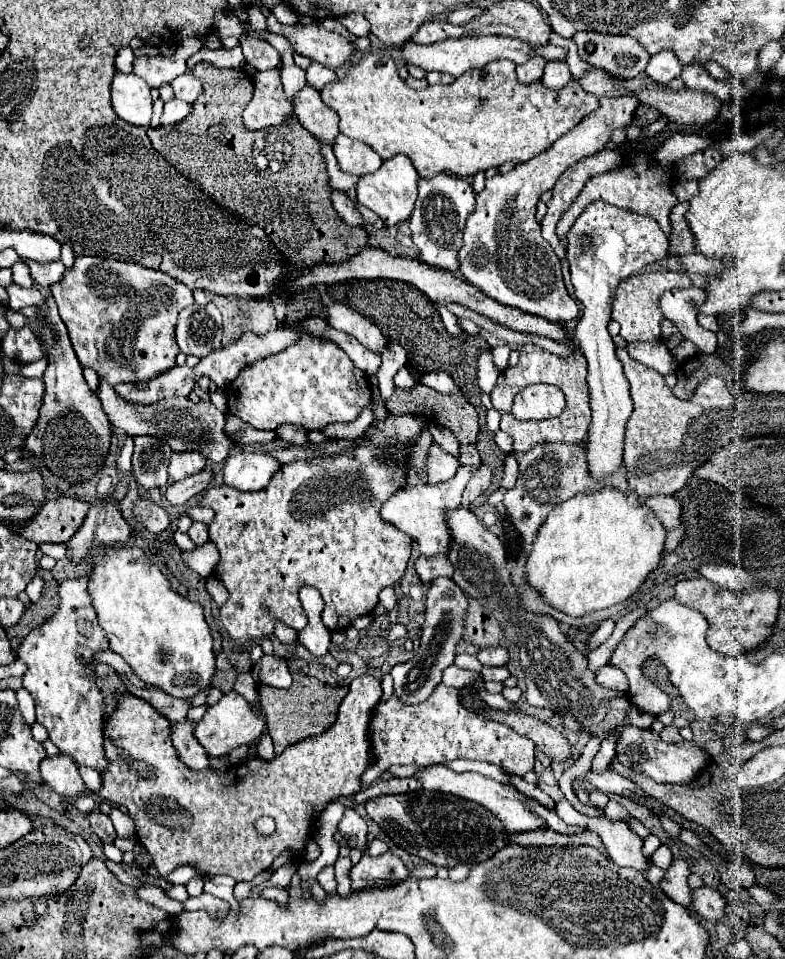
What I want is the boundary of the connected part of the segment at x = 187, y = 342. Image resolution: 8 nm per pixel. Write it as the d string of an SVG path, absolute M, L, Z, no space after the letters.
M213 303L191 305L181 311L177 323L177 343L181 353L205 357L221 347L223 319Z

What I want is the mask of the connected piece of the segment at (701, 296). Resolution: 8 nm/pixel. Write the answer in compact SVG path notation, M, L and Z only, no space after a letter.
M689 287L689 289L671 289L659 299L659 307L663 315L673 321L683 335L697 345L701 353L715 353L717 335L713 331L703 329L697 323L697 303L705 301L705 289Z

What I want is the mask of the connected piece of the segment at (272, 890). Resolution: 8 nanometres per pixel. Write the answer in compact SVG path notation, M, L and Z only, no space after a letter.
M267 887L263 890L262 895L264 899L269 899L279 903L281 907L285 907L288 903L289 894L285 888L281 887Z

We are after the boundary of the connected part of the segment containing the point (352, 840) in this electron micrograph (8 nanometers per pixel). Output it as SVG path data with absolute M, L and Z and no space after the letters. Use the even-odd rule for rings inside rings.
M353 809L345 811L345 817L339 823L339 833L347 839L349 849L359 849L361 853L365 853L365 849L367 849L367 823Z

